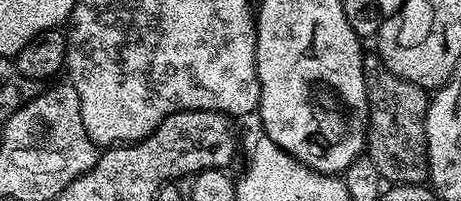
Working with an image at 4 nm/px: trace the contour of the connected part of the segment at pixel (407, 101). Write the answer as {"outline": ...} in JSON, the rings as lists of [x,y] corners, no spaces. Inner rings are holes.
{"outline":[[[376,54],[365,55],[364,81],[368,95],[366,155],[378,166],[381,181],[389,185],[424,184],[429,179],[426,138],[429,93],[398,78]]]}

